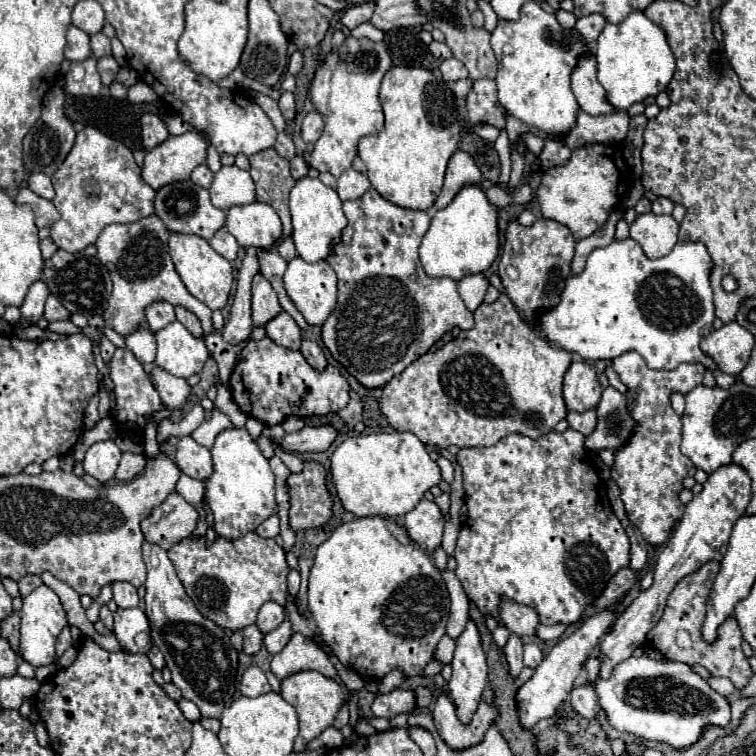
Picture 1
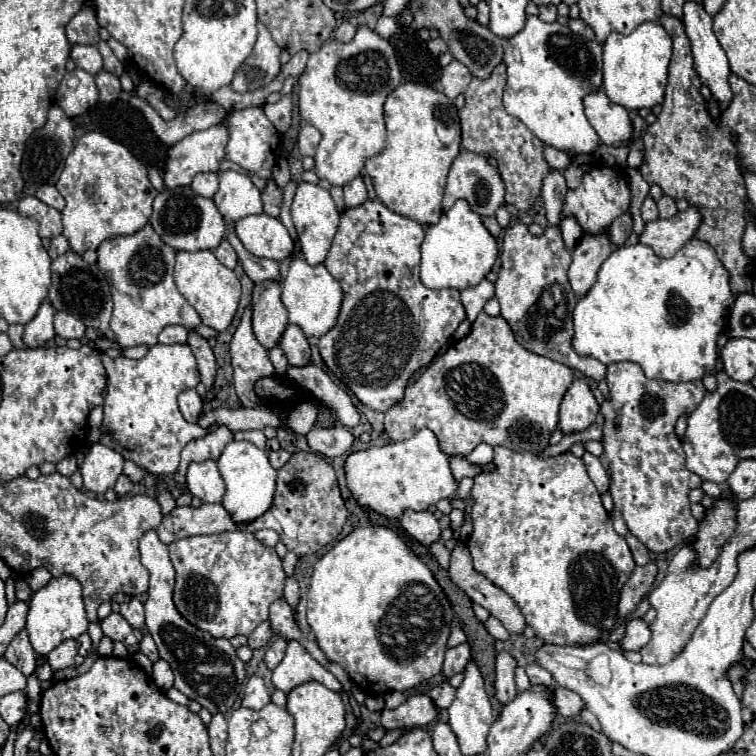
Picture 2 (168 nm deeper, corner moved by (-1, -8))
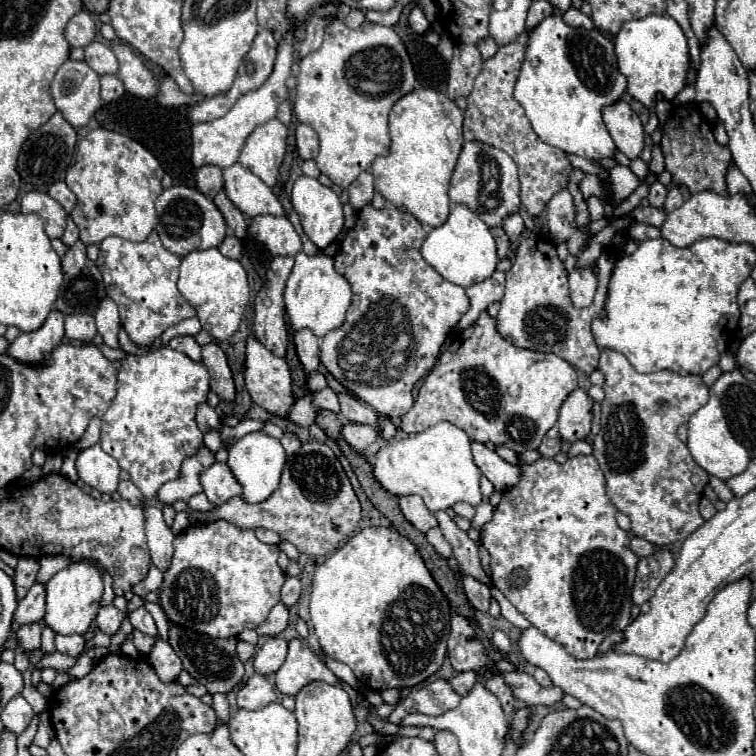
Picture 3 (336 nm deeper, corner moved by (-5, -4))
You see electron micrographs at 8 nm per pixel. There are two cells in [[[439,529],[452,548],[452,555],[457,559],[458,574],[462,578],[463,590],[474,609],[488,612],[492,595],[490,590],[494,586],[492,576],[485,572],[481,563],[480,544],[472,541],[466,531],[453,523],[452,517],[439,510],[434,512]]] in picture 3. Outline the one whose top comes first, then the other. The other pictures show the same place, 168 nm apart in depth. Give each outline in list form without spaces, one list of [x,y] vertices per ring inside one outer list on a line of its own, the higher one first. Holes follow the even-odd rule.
[[[445,510],[436,511],[434,514],[439,529],[451,544],[452,555],[455,556],[457,563],[459,563],[458,574],[461,577],[473,577],[476,581],[487,585],[489,590],[492,590],[494,582],[492,582],[492,576],[485,572],[481,563],[480,544],[472,541],[466,531],[459,529]]]
[[[473,577],[461,578],[463,590],[465,590],[467,599],[473,604],[474,609],[481,612],[488,612],[492,599],[489,587],[483,585],[480,581],[476,581]]]

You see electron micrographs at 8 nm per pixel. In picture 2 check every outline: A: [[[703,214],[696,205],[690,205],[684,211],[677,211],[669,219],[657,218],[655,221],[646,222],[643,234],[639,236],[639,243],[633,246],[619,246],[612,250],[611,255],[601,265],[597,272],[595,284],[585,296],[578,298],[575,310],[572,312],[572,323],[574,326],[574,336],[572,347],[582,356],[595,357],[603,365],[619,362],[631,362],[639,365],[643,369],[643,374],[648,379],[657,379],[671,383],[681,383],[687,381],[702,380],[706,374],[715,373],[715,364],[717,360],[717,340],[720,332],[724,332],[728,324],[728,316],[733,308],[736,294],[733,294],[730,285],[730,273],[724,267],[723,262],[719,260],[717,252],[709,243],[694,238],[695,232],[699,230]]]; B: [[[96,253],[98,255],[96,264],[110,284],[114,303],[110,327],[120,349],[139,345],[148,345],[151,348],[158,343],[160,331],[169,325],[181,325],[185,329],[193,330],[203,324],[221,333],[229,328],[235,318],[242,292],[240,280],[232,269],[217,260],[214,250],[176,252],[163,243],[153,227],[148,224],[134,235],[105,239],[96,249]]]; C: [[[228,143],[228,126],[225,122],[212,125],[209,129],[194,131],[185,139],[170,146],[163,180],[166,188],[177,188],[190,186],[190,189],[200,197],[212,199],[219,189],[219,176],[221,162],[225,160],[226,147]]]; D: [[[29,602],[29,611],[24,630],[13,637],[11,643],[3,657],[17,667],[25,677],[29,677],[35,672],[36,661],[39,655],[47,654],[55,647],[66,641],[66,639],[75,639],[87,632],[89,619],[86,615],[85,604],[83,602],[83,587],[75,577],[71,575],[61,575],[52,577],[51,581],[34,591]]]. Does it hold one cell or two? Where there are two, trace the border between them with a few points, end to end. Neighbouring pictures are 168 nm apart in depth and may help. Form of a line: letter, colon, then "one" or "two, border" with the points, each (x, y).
A: two, border (693, 238), (691, 237), (687, 240), (668, 257), (660, 256), (646, 244), (639, 243)
B: two, border (176, 252), (172, 273), (174, 285), (196, 312), (202, 323)
C: two, border (217, 173), (213, 171), (199, 172), (191, 180), (190, 185)
D: two, border (24, 630), (30, 643), (37, 656)

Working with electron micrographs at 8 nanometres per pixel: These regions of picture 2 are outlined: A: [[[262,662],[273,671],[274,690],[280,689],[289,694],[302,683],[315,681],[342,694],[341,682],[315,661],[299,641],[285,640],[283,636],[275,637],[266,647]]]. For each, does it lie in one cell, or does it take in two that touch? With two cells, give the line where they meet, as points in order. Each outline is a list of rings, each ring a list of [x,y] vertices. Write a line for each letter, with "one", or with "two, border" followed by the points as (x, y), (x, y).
A: two, border (288, 640), (281, 660), (276, 667), (271, 669)

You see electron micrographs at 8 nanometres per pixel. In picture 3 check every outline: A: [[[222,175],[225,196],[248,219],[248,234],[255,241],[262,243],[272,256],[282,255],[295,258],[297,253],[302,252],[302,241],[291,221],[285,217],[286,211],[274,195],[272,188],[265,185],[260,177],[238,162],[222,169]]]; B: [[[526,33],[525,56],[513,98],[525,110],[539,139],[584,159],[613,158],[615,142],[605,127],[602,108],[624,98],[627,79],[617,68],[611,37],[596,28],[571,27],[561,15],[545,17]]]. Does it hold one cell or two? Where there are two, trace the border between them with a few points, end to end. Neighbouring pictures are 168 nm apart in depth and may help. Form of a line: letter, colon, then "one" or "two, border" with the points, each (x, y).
A: two, border (284, 216), (267, 213), (248, 219)
B: one

